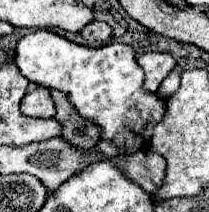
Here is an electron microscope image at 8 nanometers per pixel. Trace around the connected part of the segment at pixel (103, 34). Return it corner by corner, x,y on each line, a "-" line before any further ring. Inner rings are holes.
92,22
82,30
82,38
88,44
100,44
100,42
108,42
112,38
112,28
106,22

